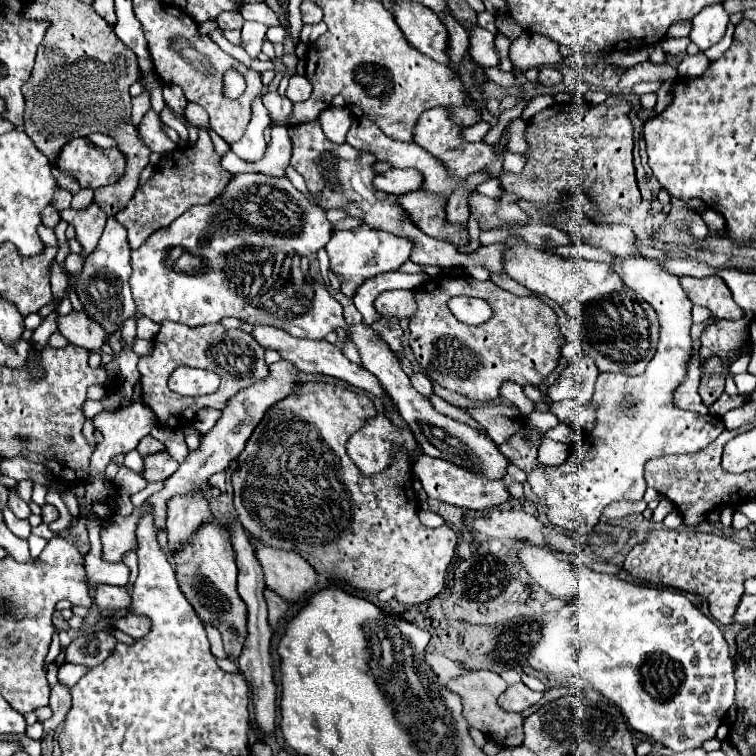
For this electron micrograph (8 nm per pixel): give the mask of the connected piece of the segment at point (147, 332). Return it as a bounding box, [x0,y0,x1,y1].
[138,318,160,340]

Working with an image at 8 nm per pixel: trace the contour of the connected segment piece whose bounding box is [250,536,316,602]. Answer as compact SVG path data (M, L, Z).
M250 536L250 542L254 544L256 558L270 590L288 602L296 602L302 598L302 594L312 590L316 584L316 572L300 554L270 548L254 536Z

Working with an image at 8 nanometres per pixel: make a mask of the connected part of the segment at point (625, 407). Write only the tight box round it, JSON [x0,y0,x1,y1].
[548,210,724,544]

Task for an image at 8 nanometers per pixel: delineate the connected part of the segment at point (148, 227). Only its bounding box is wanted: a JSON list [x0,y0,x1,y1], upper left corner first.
[116,130,234,250]

